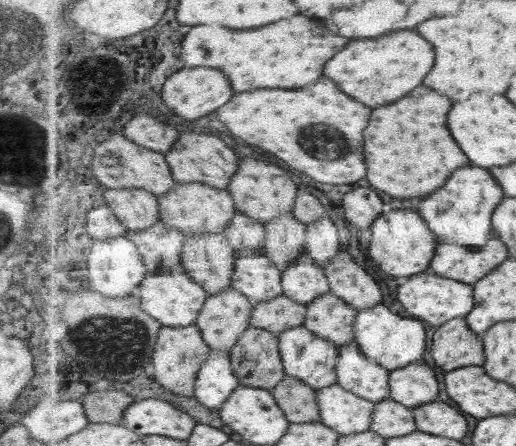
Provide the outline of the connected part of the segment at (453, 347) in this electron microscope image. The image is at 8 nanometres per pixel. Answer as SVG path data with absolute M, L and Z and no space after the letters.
M452 319L437 328L432 357L445 375L468 366L485 366L488 356L483 336L473 330L468 319Z

